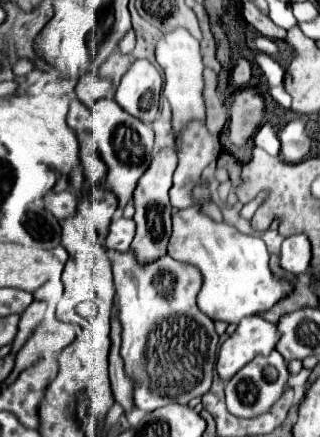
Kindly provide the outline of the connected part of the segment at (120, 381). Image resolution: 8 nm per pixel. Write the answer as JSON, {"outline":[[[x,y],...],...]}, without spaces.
{"outline":[[[117,311],[113,313],[113,333],[111,333],[111,355],[109,355],[109,377],[111,377],[111,389],[117,403],[123,405],[125,413],[133,409],[133,403],[129,401],[129,379],[123,371],[123,361],[119,357],[119,345],[121,345],[121,325],[117,325]]]}

